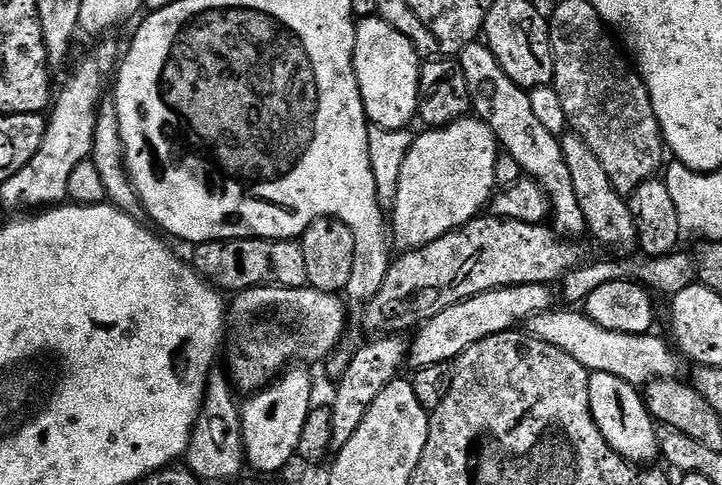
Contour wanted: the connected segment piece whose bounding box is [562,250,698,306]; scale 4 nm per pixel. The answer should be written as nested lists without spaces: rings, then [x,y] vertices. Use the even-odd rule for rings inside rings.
[[[675,250],[662,257],[639,258],[640,260],[602,260],[598,264],[586,262],[580,267],[570,270],[564,275],[562,287],[564,287],[563,303],[568,306],[580,306],[587,301],[590,294],[594,294],[594,290],[598,290],[598,286],[606,286],[606,282],[614,282],[615,280],[634,280],[638,284],[643,284],[645,288],[653,293],[673,298],[686,287],[697,283],[698,265],[696,257],[690,251]]]

